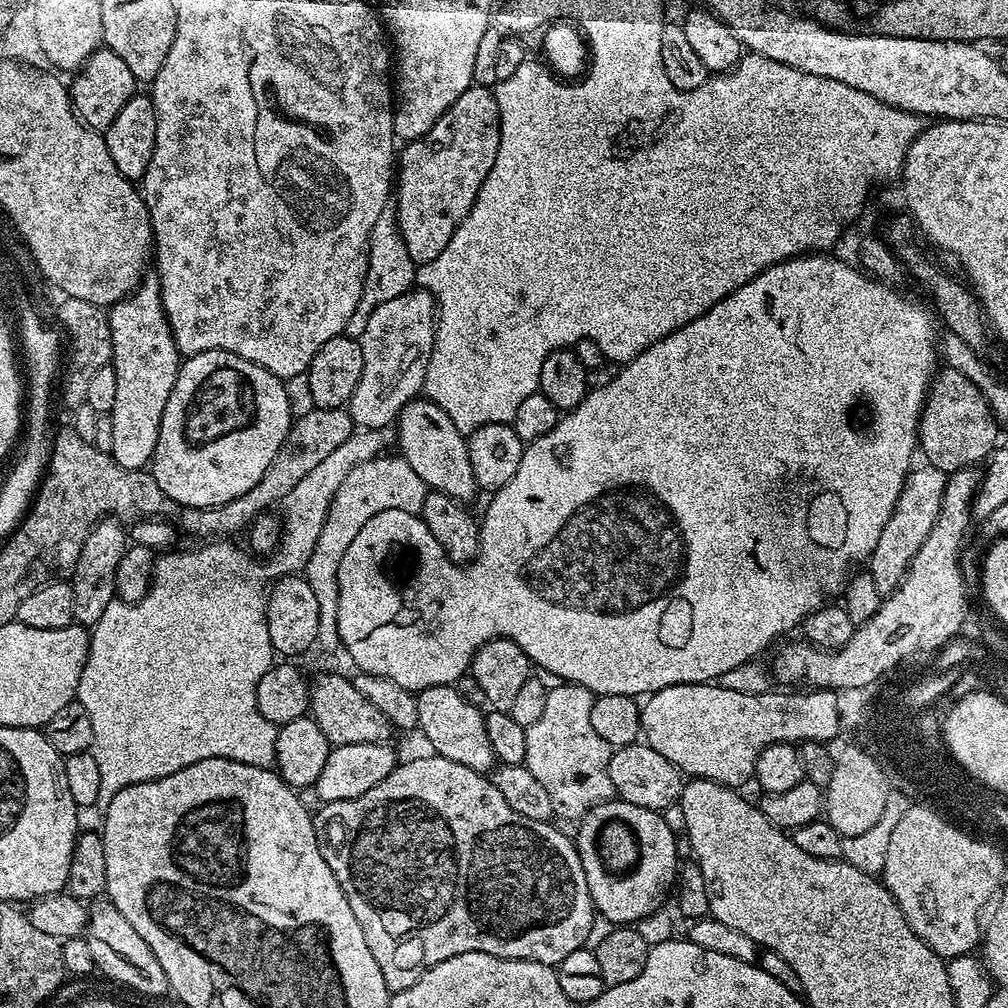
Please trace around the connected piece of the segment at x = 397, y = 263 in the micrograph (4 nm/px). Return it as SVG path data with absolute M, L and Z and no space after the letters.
M386 210L374 222L374 230L370 230L368 239L368 277L362 290L362 298L350 314L346 332L349 336L359 338L366 330L366 318L374 314L382 302L390 302L390 298L398 298L398 294L409 291L416 284L417 265L410 258L410 250L406 250L406 244L400 233L400 228L396 225L396 213L392 210Z

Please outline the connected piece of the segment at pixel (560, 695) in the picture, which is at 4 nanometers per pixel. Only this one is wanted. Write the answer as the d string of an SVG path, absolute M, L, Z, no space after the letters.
M560 682L555 686L548 689L546 707L538 722L526 728L526 758L523 765L550 793L553 813L576 822L595 804L613 799L607 767L614 749L598 738L590 722L590 710L596 701L594 693L581 684Z

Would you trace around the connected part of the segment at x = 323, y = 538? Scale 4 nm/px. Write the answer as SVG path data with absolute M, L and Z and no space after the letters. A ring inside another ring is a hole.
M384 454L377 459L362 462L354 468L352 475L346 477L343 485L337 488L336 493L332 496L332 501L328 504L328 513L312 550L312 557L308 559L306 579L310 590L314 590L315 600L318 601L318 634L315 647L321 648L324 652L337 651L339 653L342 648L336 625L338 622L338 578L335 570L340 555L344 552L344 547L352 541L354 534L358 534L358 530L362 526L366 526L366 522L370 522L370 518L374 518L374 514L382 514L382 510L406 510L419 514L430 491L428 485L424 484L422 478L418 478L418 473L410 467L410 462L406 462L404 457L399 454L388 455Z

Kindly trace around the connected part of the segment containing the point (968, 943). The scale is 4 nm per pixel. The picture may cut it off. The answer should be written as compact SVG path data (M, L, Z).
M915 804L909 805L906 814L898 820L898 825L894 826L893 835L889 841L889 850L887 850L886 853L886 864L883 866L880 876L882 882L887 889L890 890L891 896L898 902L898 906L902 910L903 916L907 920L907 924L914 930L916 936L922 938L922 940L940 957L949 960L954 957L969 955L975 949L973 947L979 945L982 938L982 928L981 925L978 926L978 920L984 906L987 903L989 905L993 901L993 898L999 893L1000 888L1002 888L1005 883L1004 858L996 847L970 836L962 829L950 824L936 811L926 806L922 806L922 804Z

